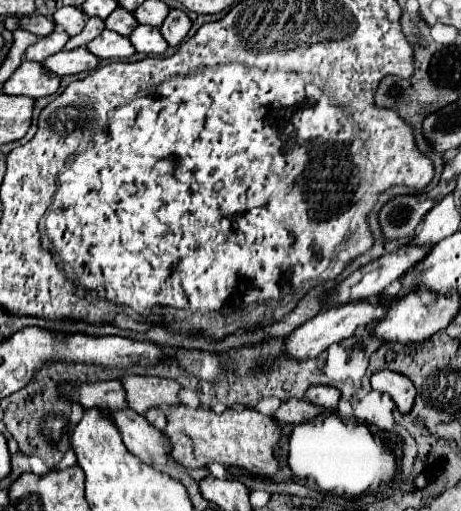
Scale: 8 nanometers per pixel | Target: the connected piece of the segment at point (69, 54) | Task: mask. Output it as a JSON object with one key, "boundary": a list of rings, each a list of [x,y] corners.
{"boundary":[[[78,47],[72,51],[60,51],[42,63],[42,67],[46,71],[50,71],[58,77],[92,71],[92,69],[96,69],[96,65],[98,65],[98,57],[94,57],[86,47]]]}

